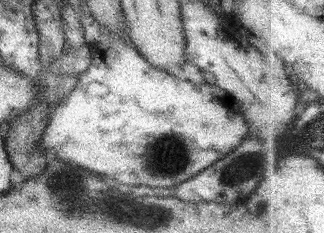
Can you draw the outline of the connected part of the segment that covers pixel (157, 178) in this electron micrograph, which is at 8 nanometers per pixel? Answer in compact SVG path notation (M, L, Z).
M105 28L101 29L100 40L92 45L91 65L88 69L78 74L77 85L68 95L68 98L63 102L59 102L58 105L54 105L51 110L51 118L40 139L41 149L45 153L55 154L68 164L87 167L89 171L93 171L93 173L97 173L101 177L117 179L123 185L131 185L131 188L135 187L135 185L147 185L152 188L173 188L177 184L183 183L183 181L188 181L195 174L201 173L203 169L213 165L215 161L223 159L227 153L234 155L239 151L252 147L251 127L242 114L242 106L229 93L219 87L213 87L213 84L208 84L207 82L197 85L197 83L191 83L189 80L180 80L165 70L151 65L133 45L127 44L124 39L119 39L116 35L105 31Z

